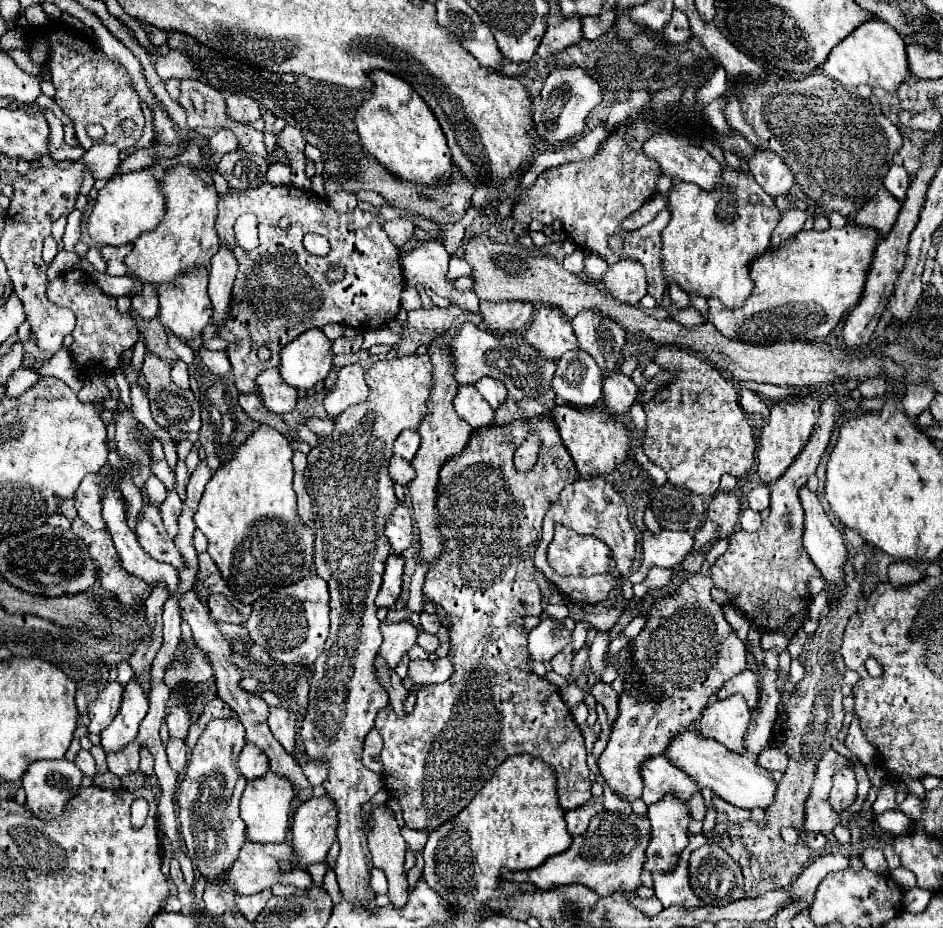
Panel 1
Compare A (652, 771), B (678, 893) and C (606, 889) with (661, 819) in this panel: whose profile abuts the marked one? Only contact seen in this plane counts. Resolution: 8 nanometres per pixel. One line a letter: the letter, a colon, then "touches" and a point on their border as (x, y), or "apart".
A: touches (671, 793)
B: touches (676, 859)
C: touches (648, 841)

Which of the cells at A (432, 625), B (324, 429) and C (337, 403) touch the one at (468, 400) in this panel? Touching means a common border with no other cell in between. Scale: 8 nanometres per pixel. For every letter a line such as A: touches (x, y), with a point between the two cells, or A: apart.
A: apart
B: apart
C: apart

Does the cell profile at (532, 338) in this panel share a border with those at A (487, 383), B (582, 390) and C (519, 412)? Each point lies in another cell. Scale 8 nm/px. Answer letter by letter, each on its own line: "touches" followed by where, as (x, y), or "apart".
A: apart
B: touches (566, 352)
C: touches (538, 350)

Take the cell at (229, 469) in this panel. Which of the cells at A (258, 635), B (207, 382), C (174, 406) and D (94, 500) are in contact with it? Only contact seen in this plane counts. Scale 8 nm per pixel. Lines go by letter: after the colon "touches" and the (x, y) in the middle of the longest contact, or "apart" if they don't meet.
A: touches (282, 586)
B: touches (236, 449)
C: apart
D: apart

